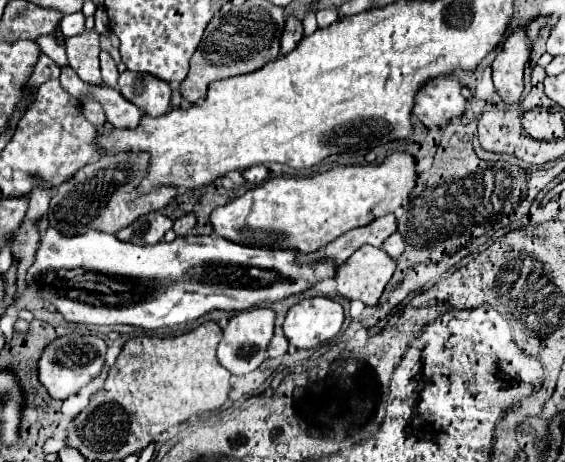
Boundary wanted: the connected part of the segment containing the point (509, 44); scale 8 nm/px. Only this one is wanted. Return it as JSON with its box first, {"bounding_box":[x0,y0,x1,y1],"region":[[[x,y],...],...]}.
{"bounding_box":[493,24,531,104],"region":[[[527,24],[513,30],[503,42],[501,52],[493,60],[493,82],[499,96],[515,104],[523,92],[523,66],[531,54],[531,42],[527,40]]]}

